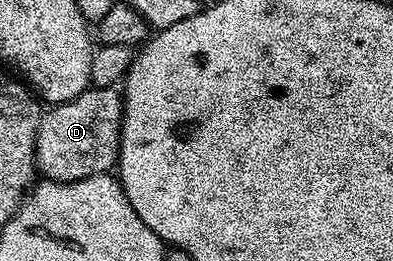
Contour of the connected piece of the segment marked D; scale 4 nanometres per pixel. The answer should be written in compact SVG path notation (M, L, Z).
M96 86L68 102L50 107L42 115L35 141L35 165L49 182L76 182L116 169L123 127L124 95L109 86Z

